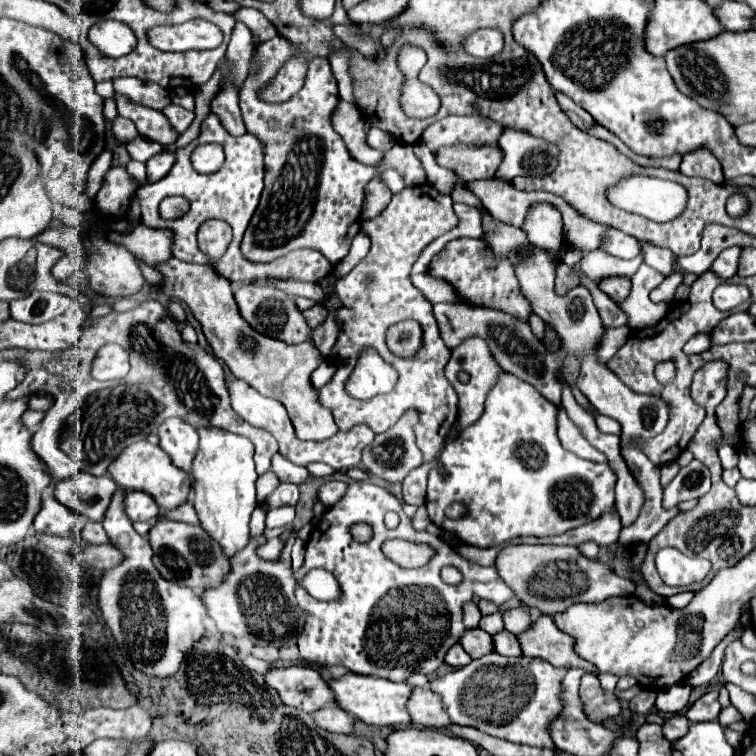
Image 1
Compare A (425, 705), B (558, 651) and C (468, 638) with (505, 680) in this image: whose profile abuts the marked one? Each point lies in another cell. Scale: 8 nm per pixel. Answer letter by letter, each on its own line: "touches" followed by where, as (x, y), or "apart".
A: touches (441, 703)
B: touches (545, 661)
C: touches (483, 655)

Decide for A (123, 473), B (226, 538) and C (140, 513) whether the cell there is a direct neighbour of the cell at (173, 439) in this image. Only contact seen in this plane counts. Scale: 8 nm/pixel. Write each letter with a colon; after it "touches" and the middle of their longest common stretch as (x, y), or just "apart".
A: touches (177, 467)
B: touches (192, 464)
C: apart

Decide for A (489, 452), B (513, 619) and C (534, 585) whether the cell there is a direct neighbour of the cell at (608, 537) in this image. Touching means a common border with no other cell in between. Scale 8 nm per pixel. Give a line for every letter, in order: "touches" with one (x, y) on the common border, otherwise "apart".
A: touches (579, 526)
B: apart
C: touches (558, 544)

